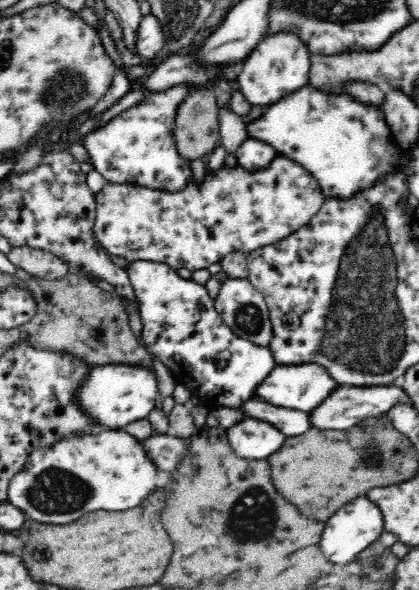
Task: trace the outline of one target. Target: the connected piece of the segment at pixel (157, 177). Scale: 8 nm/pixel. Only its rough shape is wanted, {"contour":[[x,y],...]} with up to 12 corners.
{"contour":[[199,89],[143,96],[86,134],[106,182],[176,193],[193,181],[177,150],[179,106]]}

